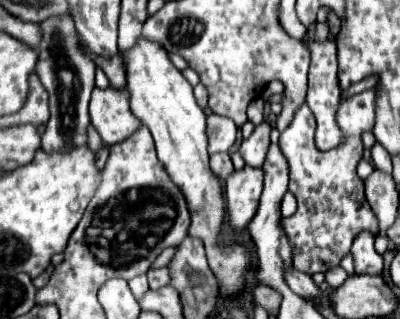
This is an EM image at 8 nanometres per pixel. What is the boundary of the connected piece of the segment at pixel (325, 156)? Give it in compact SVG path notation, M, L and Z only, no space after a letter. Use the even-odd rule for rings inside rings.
M376 90L344 98L336 120L346 134L346 142L328 152L318 150L314 144L316 120L312 110L308 110L308 104L302 104L294 112L294 120L280 134L280 150L288 162L288 190L298 200L296 214L284 218L282 226L294 246L294 268L310 276L338 266L350 252L352 240L358 232L378 232L378 220L364 196L364 182L356 174L356 164L362 160L364 152L362 132L372 130L376 122Z

